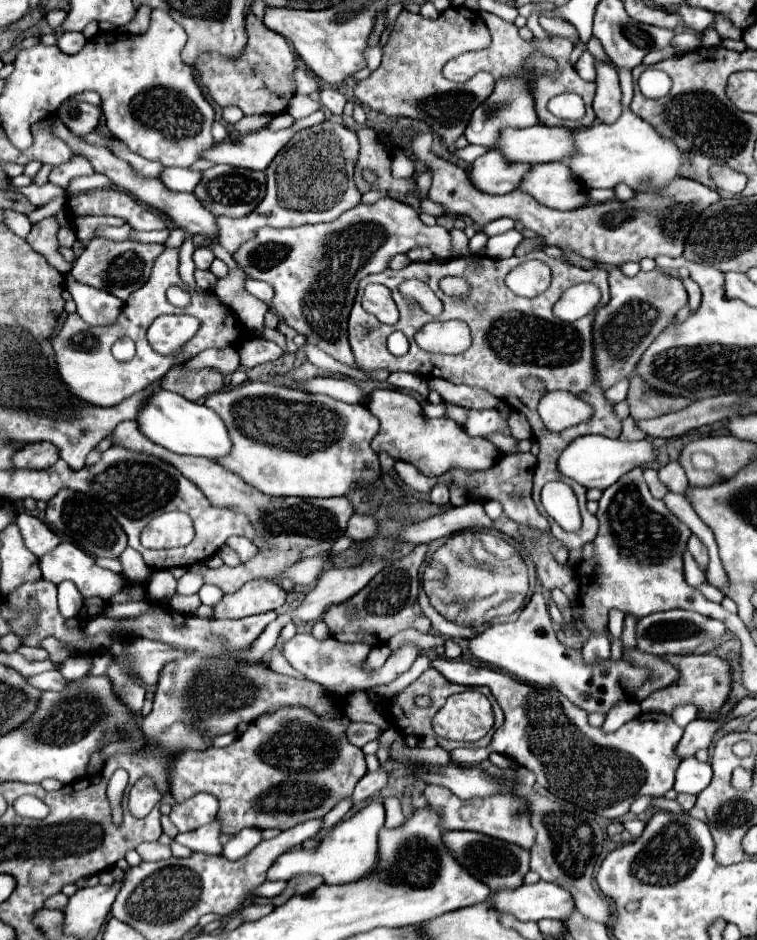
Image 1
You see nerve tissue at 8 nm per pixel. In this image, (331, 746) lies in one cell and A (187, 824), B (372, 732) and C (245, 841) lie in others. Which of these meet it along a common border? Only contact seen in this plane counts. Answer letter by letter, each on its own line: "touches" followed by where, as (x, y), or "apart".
A: touches (216, 798)
B: touches (349, 740)
C: touches (245, 828)

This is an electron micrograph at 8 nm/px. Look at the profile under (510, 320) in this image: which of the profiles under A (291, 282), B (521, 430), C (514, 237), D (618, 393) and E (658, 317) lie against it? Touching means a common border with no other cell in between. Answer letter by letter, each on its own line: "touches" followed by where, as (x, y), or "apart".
A: touches (348, 337)
B: touches (527, 421)
C: touches (499, 258)
D: touches (607, 398)
E: touches (593, 357)

